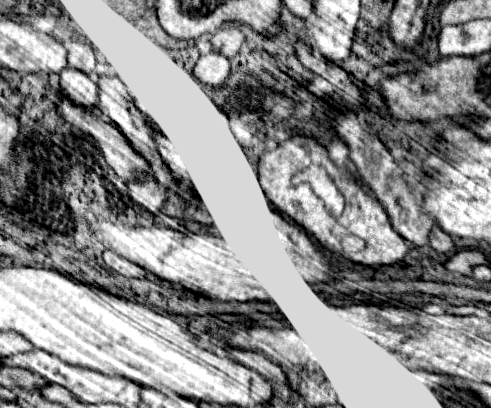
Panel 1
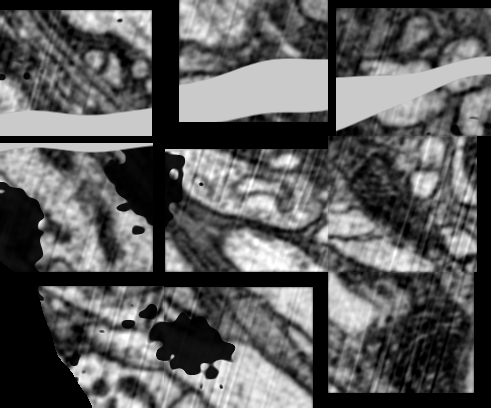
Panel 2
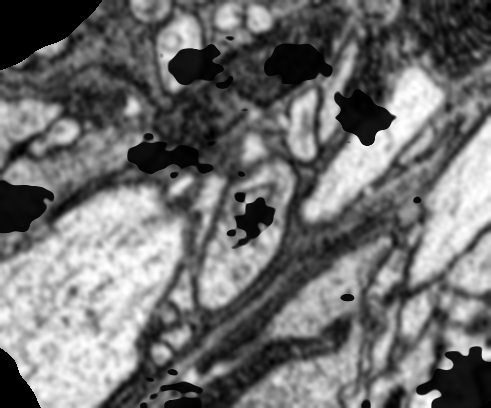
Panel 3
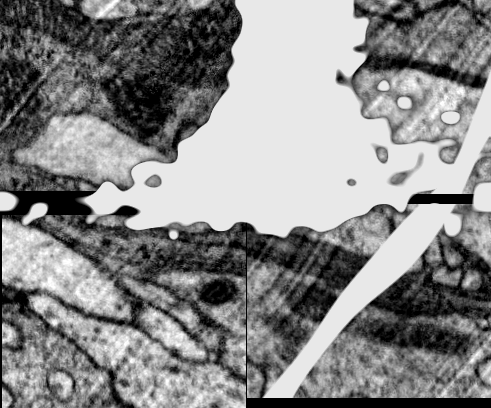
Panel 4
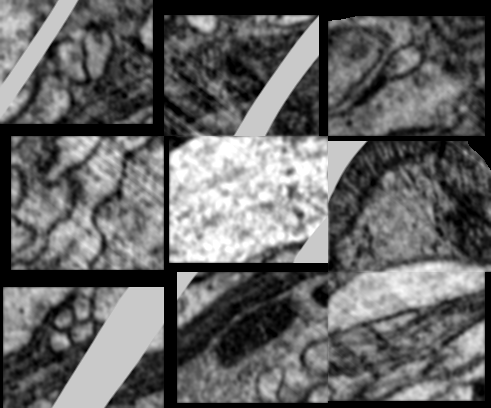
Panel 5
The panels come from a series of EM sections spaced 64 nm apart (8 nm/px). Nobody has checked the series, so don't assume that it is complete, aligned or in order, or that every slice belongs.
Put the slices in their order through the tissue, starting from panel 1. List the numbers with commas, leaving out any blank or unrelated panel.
1, 2, 3, 4, 5

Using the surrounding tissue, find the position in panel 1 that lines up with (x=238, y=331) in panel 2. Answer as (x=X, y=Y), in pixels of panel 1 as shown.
(x=167, y=313)

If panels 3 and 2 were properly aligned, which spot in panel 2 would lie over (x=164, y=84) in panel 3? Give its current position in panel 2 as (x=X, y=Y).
(x=385, y=63)

